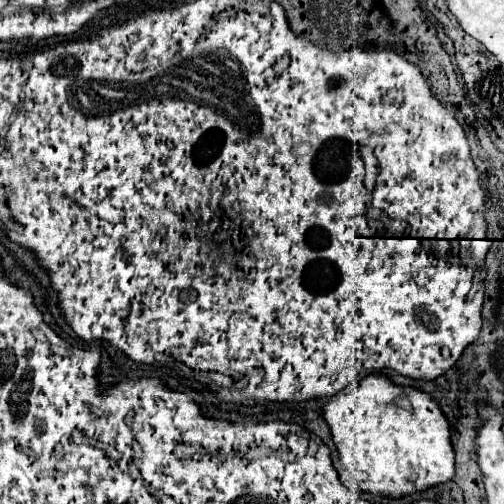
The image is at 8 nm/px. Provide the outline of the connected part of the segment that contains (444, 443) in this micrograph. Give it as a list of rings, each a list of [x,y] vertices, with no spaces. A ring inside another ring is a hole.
[[[370,375],[360,381],[358,389],[350,391],[346,387],[324,405],[324,419],[330,425],[336,449],[346,469],[350,471],[352,479],[358,483],[362,491],[392,497],[392,499],[410,497],[418,491],[426,491],[430,487],[436,487],[454,479],[454,449],[450,443],[450,427],[446,417],[442,415],[434,399],[418,389],[414,389],[412,393],[410,409],[394,407],[394,399],[402,391],[404,389],[394,385],[388,377]]]

